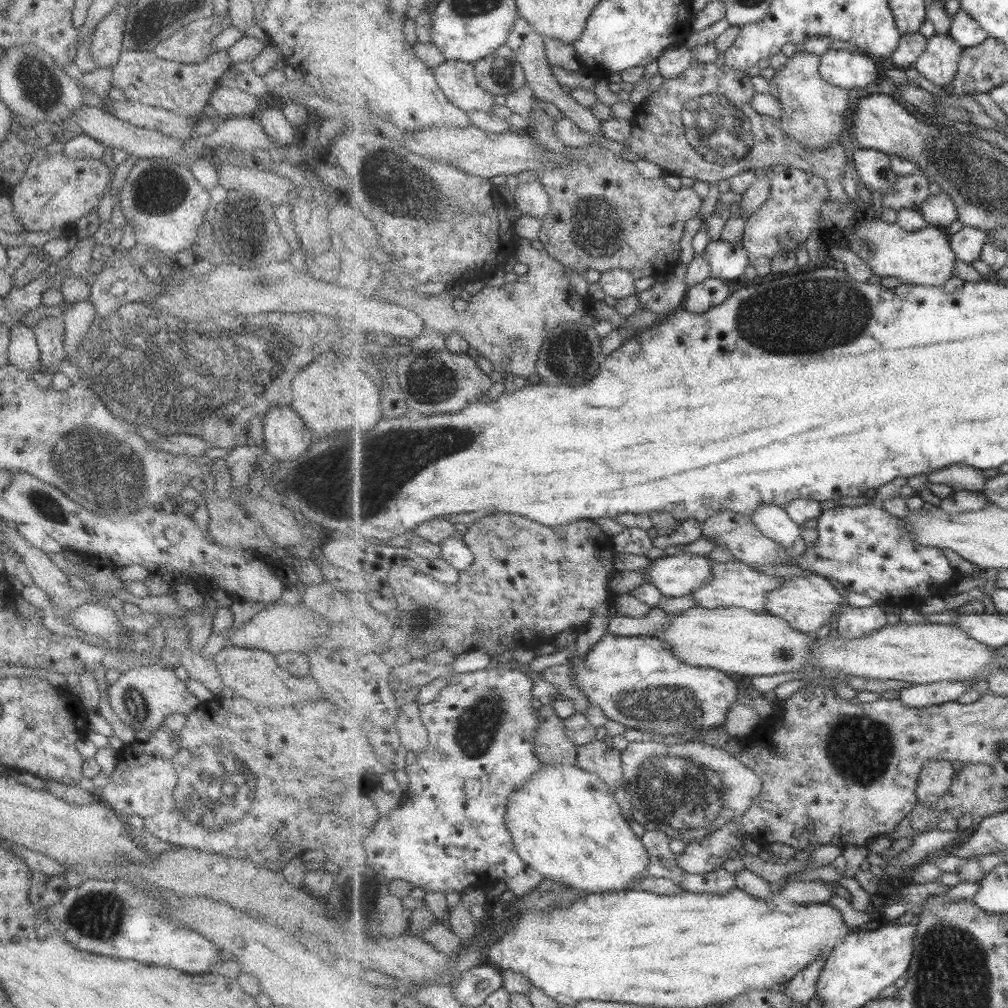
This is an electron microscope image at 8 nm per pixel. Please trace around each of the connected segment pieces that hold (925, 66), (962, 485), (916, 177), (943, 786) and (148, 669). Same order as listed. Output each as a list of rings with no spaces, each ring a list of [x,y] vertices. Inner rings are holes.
[[[935,32],[929,38],[927,50],[919,58],[915,69],[927,81],[939,86],[945,92],[957,78],[964,49],[949,33]]]
[[[968,464],[949,465],[929,473],[927,480],[933,484],[946,484],[954,491],[981,491],[989,480],[981,474],[981,469]]]
[[[915,170],[911,175],[897,179],[895,190],[885,195],[883,206],[900,211],[901,209],[919,210],[920,206],[931,196],[930,180],[921,170]]]
[[[935,759],[926,762],[918,780],[918,804],[927,807],[937,804],[939,798],[949,790],[955,777],[956,772],[951,761]]]
[[[146,663],[120,673],[117,680],[108,685],[107,695],[114,714],[120,721],[128,724],[133,732],[141,729],[153,732],[166,716],[189,714],[201,702],[186,689],[185,682],[175,677],[173,669]]]

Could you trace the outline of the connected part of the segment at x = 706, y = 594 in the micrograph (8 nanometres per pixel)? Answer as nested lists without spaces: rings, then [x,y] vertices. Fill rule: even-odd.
[[[742,561],[719,563],[715,566],[715,574],[711,576],[711,581],[707,581],[695,590],[692,594],[696,607],[707,608],[709,610],[717,610],[722,608],[745,608],[746,610],[765,613],[767,610],[767,596],[769,593],[779,590],[782,584],[787,581],[779,576],[771,576],[771,574],[763,574],[754,567],[748,566]]]

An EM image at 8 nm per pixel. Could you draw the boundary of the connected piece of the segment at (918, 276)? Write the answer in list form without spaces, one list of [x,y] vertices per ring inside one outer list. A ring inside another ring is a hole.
[[[881,219],[855,222],[845,233],[837,236],[861,260],[864,260],[877,276],[894,276],[901,283],[921,286],[943,286],[957,266],[958,255],[950,243],[944,228],[925,227],[918,231],[905,230],[899,223],[887,223]]]

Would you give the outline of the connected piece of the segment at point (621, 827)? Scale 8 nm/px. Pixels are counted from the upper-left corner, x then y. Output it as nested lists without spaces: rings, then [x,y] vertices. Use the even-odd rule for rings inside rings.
[[[548,764],[543,765],[533,777],[530,778],[523,786],[514,790],[510,796],[510,801],[506,804],[507,809],[507,826],[510,833],[513,834],[515,846],[522,859],[531,868],[538,870],[544,877],[555,879],[559,882],[567,883],[567,886],[578,888],[586,893],[610,893],[620,890],[633,889],[634,884],[638,883],[640,878],[648,874],[648,866],[650,865],[650,853],[648,848],[643,844],[641,838],[631,830],[626,816],[623,815],[622,806],[619,804],[616,796],[611,792],[610,786],[597,774],[578,765],[570,764]]]

